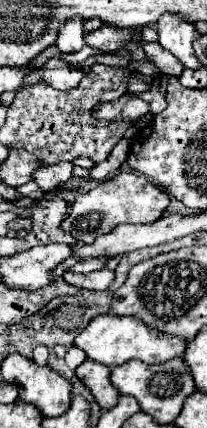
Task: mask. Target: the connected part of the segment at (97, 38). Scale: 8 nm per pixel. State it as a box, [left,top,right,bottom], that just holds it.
[85,25,141,53]

